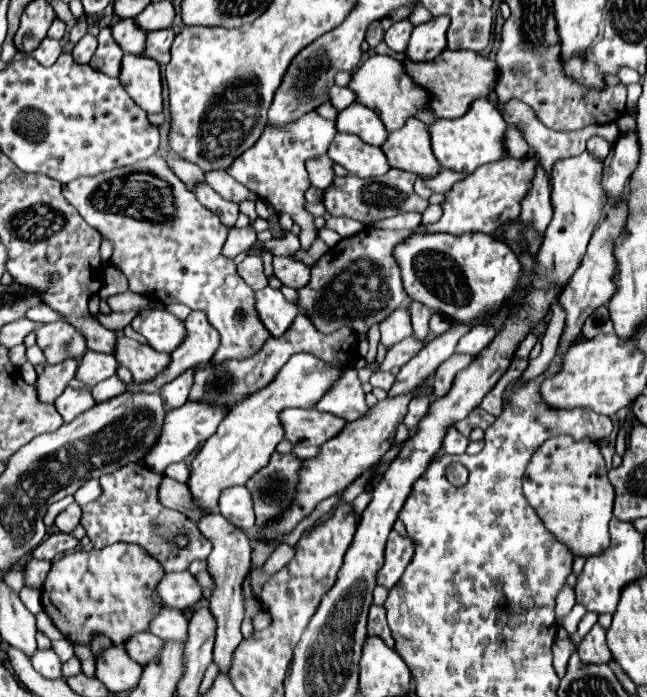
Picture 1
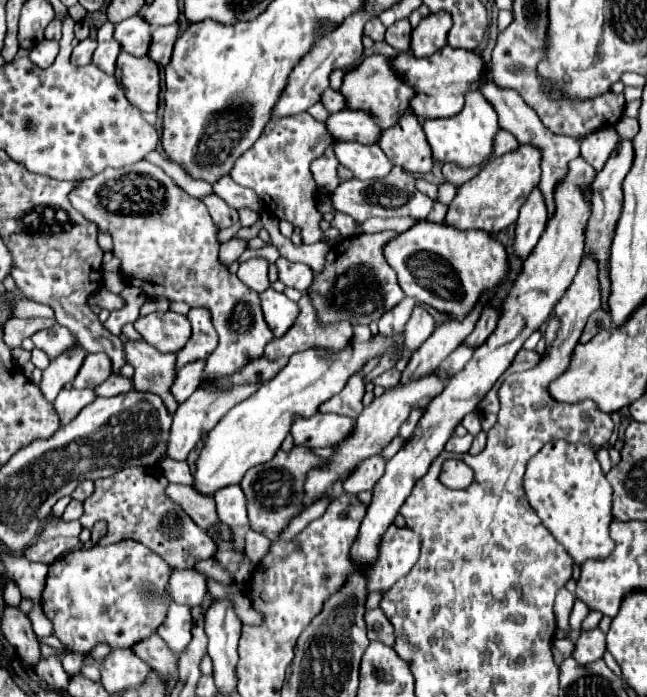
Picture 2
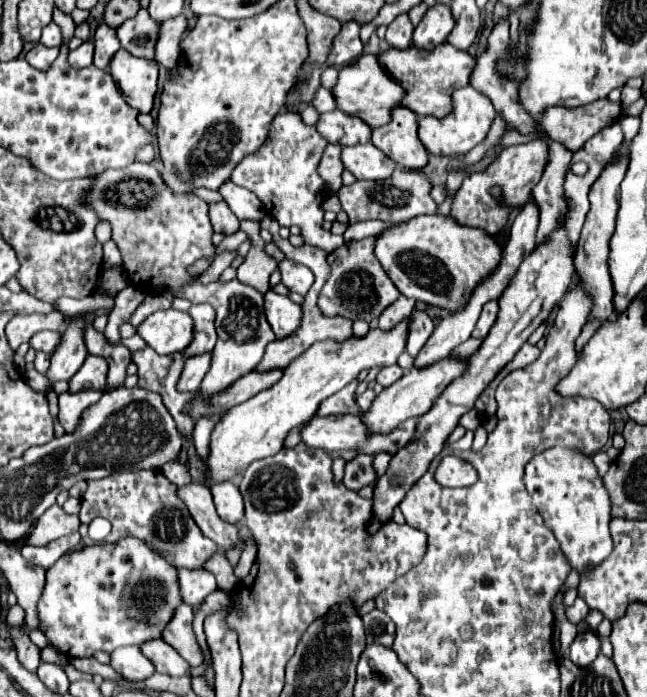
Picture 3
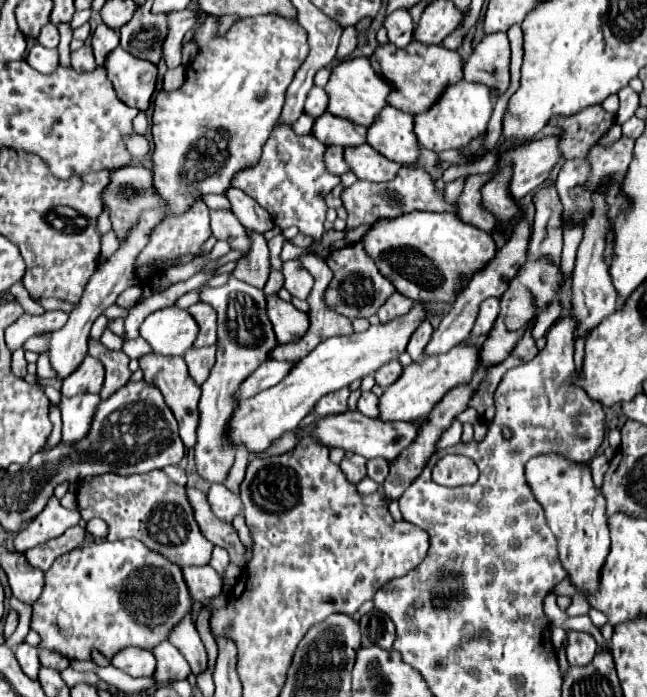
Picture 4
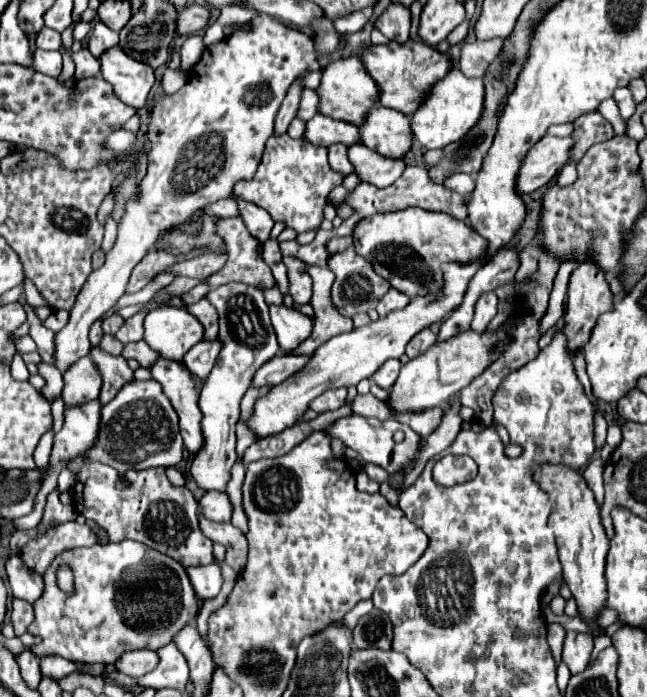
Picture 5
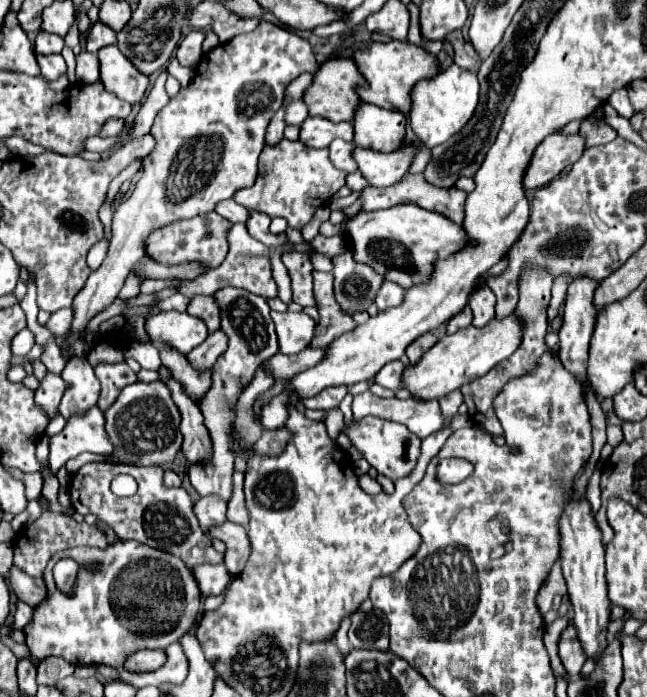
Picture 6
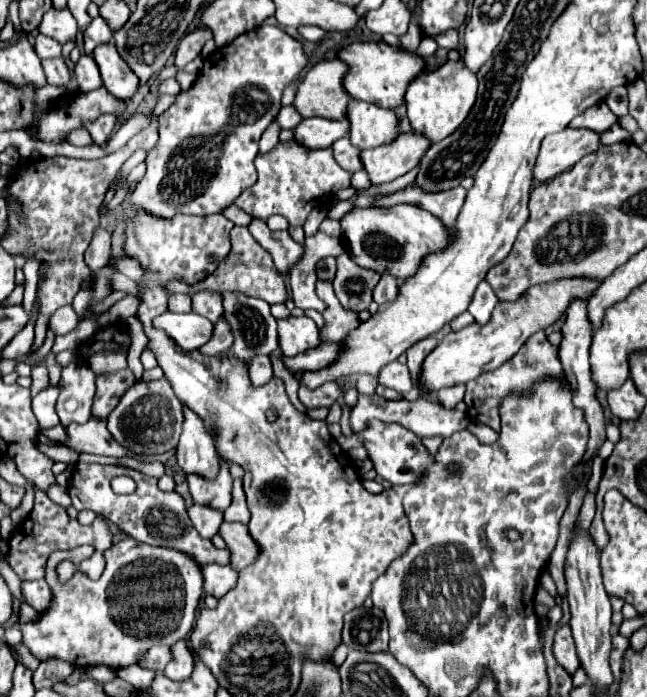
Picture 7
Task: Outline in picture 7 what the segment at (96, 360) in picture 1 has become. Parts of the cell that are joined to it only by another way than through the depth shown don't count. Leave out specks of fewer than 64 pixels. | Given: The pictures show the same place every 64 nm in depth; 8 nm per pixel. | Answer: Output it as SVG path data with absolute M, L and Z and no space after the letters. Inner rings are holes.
M74 358L66 368L62 368L62 392L56 404L56 412L64 426L68 426L70 422L88 422L92 414L92 400L96 394L94 380L96 376L86 360Z

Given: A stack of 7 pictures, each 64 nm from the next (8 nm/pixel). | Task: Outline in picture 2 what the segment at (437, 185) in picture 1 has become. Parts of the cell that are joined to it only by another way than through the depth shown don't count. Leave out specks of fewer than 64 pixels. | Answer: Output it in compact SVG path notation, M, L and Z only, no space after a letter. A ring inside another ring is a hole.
M446 163L443 165L443 175L446 182L450 182L456 186L471 180L482 169L482 166L473 166L470 168L460 168L454 163Z

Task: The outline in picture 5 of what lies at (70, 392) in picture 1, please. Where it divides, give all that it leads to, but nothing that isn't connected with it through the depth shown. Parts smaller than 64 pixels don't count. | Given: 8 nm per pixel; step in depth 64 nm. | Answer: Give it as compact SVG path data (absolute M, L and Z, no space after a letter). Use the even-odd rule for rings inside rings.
M90 400L88 404L78 404L76 408L64 408L64 426L62 426L62 430L56 434L56 438L54 438L54 448L52 448L52 456L50 456L50 468L37 494L34 510L30 514L14 520L12 525L15 529L28 530L38 526L43 516L47 495L57 486L60 470L64 468L64 464L66 464L70 458L74 458L74 456L78 456L80 452L84 452L84 450L88 450L88 448L94 446L96 436L98 436L98 424L100 424L100 402L98 402L98 400Z

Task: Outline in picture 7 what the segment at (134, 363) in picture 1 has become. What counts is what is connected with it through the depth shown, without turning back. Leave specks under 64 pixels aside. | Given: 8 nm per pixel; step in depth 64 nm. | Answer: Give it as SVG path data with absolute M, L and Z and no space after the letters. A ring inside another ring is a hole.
M182 404L184 410L184 430L180 444L176 448L178 466L186 474L200 474L204 478L214 478L218 474L218 456L214 450L214 438L192 410Z

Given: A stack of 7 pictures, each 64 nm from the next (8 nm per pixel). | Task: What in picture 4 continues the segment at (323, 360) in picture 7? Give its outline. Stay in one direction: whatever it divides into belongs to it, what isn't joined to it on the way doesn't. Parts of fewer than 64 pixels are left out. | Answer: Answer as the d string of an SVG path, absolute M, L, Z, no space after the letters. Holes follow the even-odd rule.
M266 360L256 372L252 372L252 376L248 376L248 380L244 380L244 384L240 384L240 392L236 392L236 398L246 400L266 388L272 388L272 384L276 386L290 372L292 366L292 362Z

